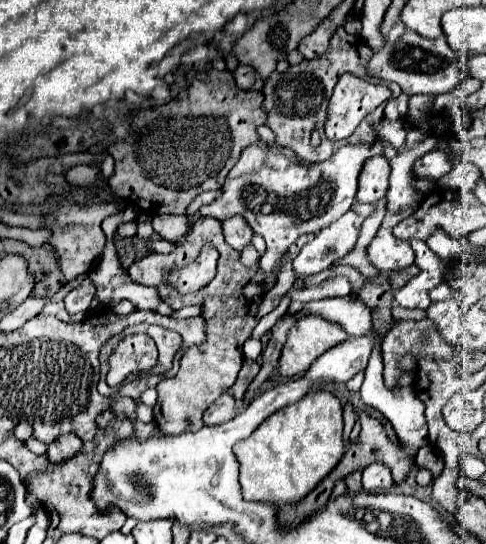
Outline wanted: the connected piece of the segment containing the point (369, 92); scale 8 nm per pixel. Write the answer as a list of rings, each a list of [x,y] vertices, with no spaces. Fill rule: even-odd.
[[[354,74],[342,76],[328,104],[328,120],[324,124],[326,136],[330,140],[348,138],[356,126],[391,94],[390,88],[384,84],[366,82]]]

